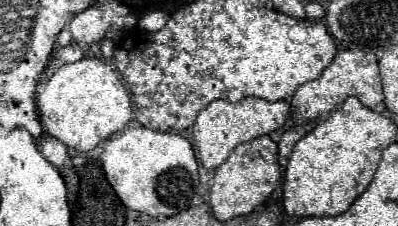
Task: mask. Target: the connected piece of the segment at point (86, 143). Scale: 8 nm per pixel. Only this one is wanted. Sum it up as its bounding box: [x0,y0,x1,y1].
[36,40,139,162]

